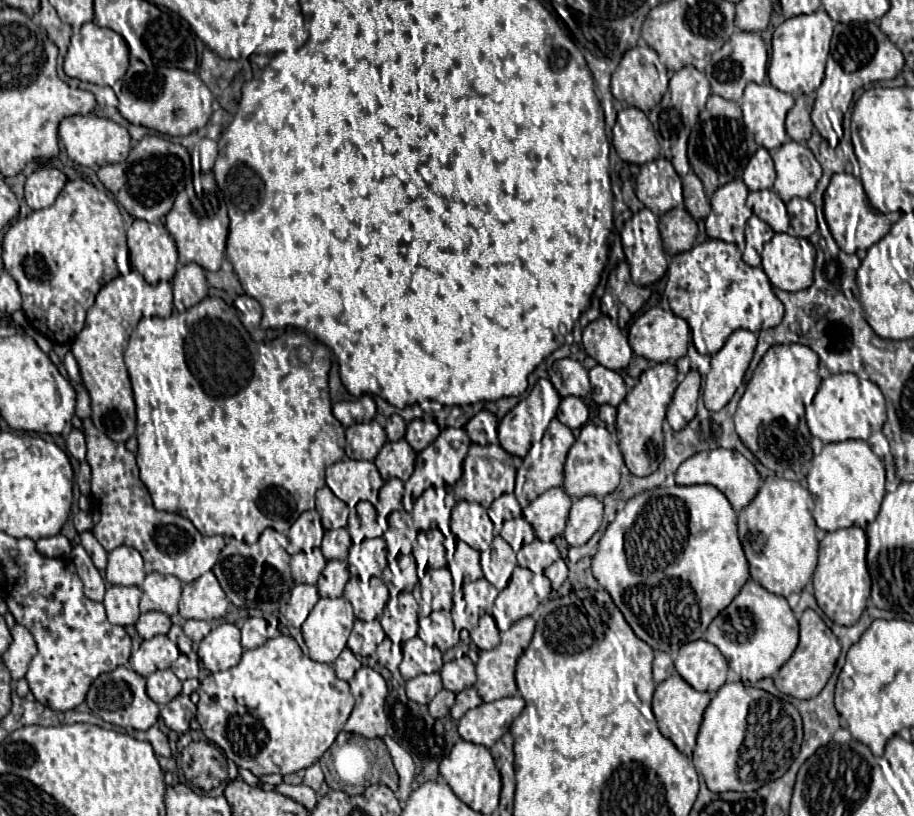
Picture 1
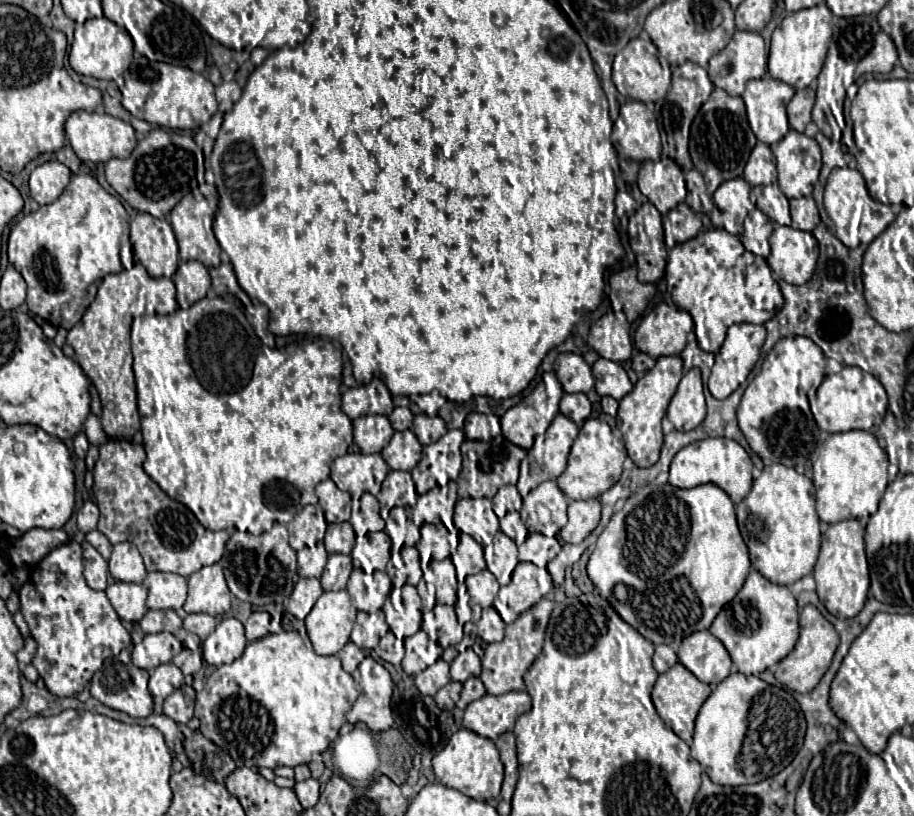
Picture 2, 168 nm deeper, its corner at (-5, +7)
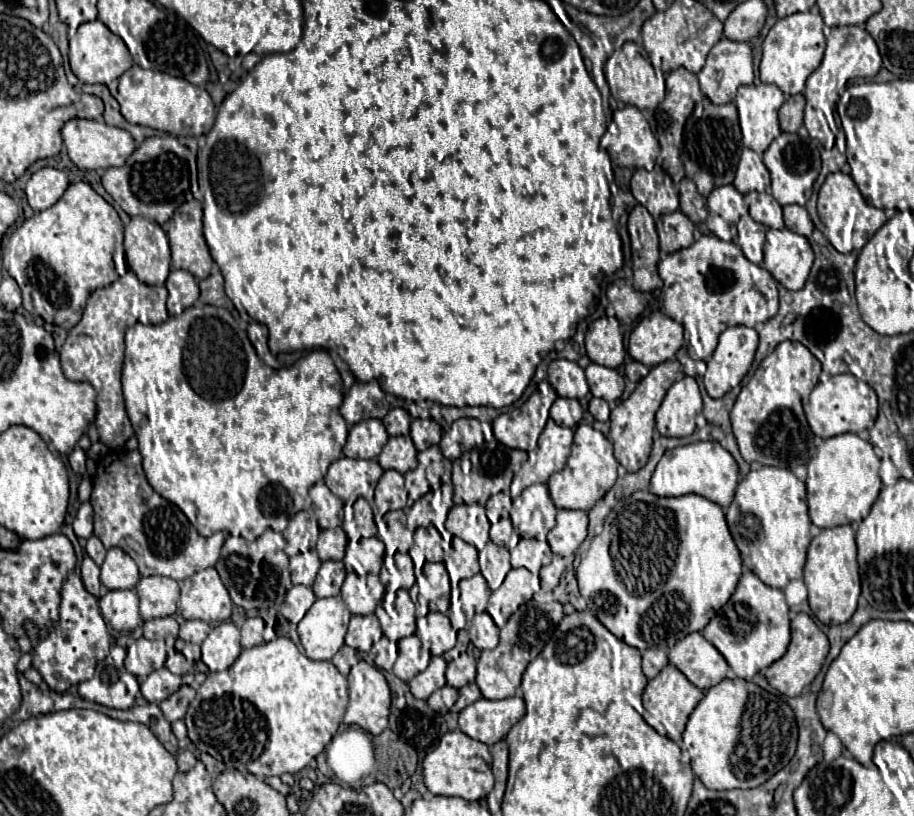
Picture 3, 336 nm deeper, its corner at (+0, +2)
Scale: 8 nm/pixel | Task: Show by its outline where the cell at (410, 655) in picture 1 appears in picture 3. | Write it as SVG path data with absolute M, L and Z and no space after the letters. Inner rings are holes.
M407 636L399 640L397 646L399 646L399 656L393 666L393 672L397 678L407 682L425 668L425 660L421 654L421 642L417 636Z

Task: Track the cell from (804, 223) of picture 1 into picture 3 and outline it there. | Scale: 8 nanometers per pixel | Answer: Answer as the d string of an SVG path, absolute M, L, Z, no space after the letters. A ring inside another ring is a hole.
M791 204L783 208L783 218L785 218L785 228L793 230L805 238L809 238L809 234L813 232L813 222L807 214L807 210L803 206Z

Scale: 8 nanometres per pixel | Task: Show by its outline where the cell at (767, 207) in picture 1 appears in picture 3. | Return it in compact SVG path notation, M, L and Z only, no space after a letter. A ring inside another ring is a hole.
M751 192L745 196L749 214L755 222L767 226L767 228L783 228L783 214L777 200L767 192Z

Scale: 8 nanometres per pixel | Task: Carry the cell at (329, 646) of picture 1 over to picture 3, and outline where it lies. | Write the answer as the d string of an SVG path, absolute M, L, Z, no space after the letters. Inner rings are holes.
M339 596L315 600L297 626L305 656L311 660L331 660L343 646L349 618L349 608Z

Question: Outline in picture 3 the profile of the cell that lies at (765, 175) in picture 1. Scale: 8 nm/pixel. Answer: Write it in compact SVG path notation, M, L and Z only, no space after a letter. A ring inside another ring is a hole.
M745 148L743 154L741 154L741 162L737 166L737 172L735 172L735 182L733 186L741 192L741 194L747 194L751 190L757 190L757 192L763 192L769 188L769 170L765 168L763 160L759 154L755 154L753 150Z

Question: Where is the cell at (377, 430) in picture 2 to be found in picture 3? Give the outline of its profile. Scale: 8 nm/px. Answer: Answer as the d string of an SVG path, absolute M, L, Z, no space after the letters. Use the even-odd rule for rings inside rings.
M381 420L359 422L349 428L343 454L349 458L373 460L379 456L383 444L389 440L389 434Z

